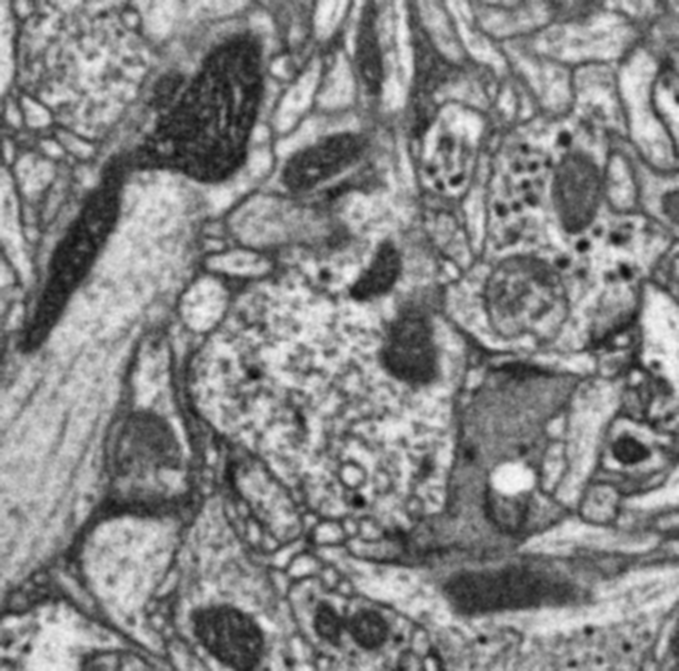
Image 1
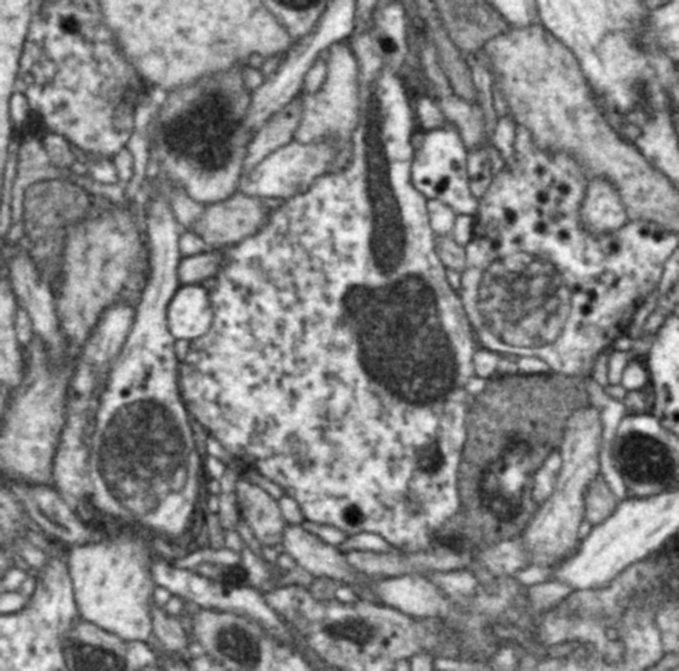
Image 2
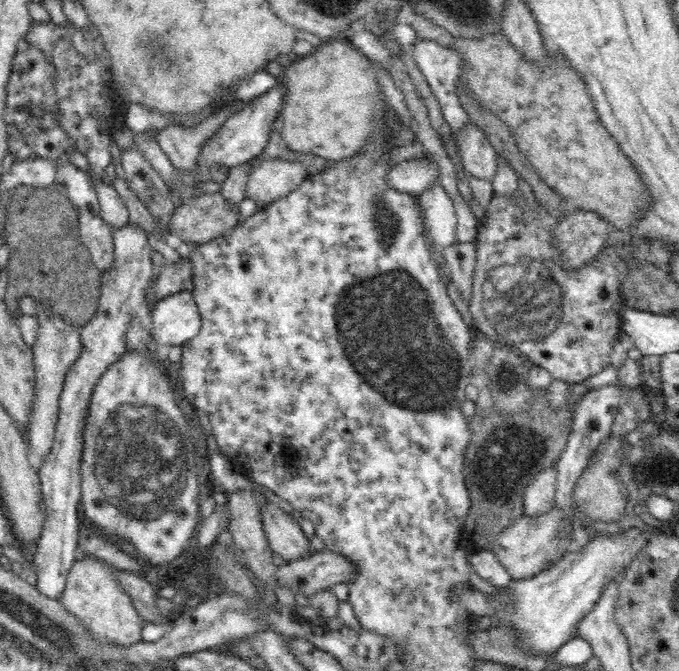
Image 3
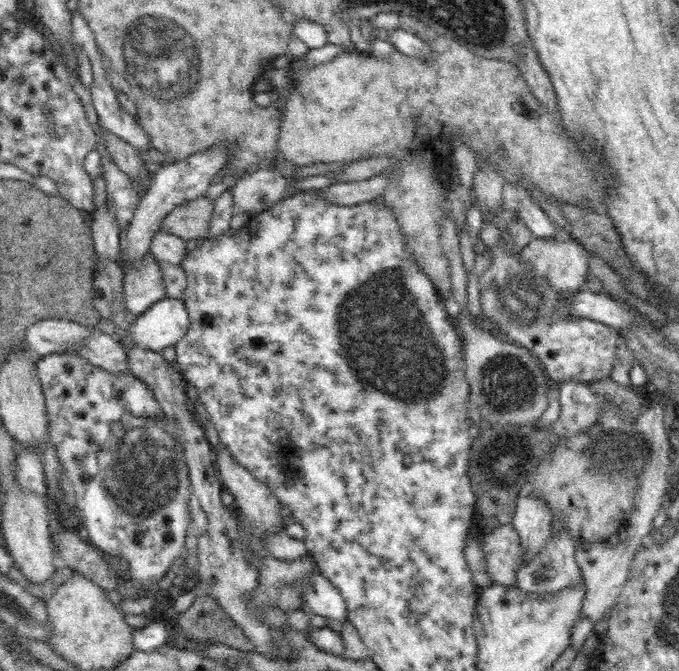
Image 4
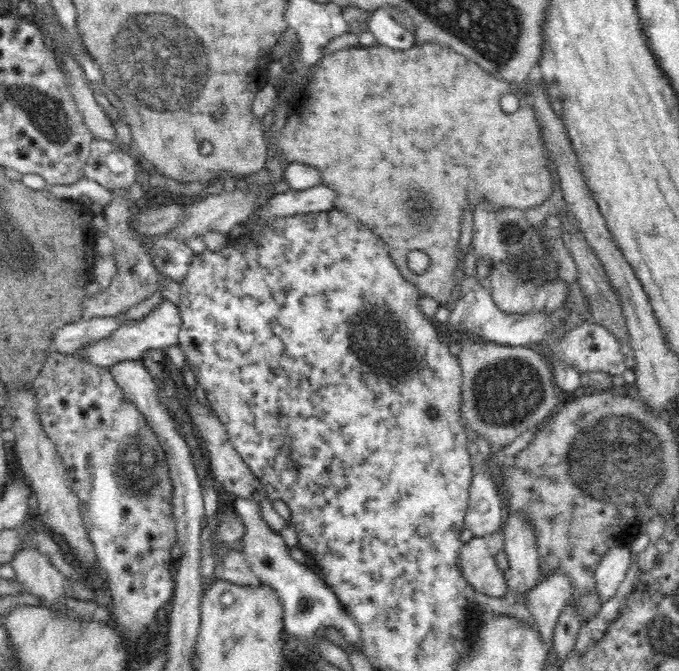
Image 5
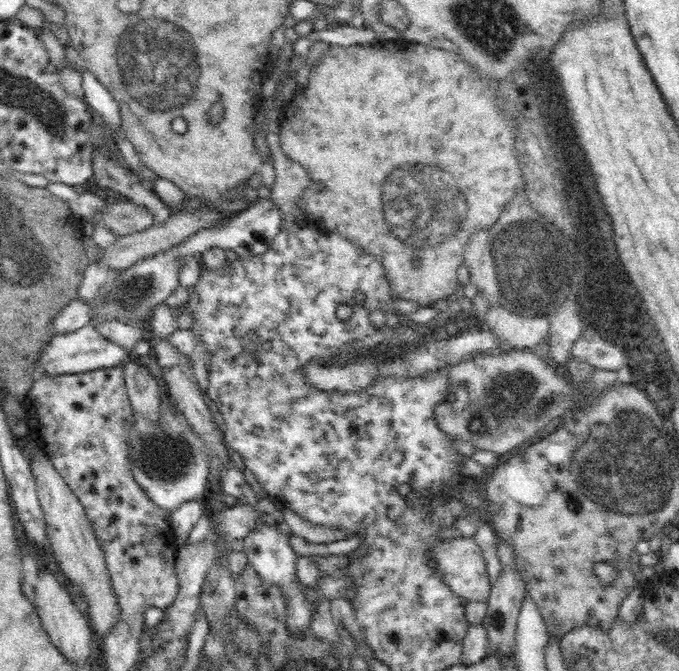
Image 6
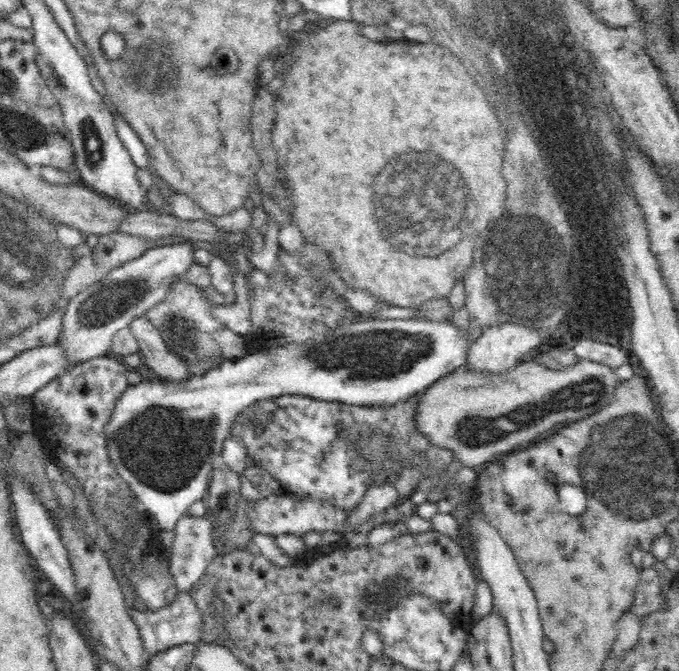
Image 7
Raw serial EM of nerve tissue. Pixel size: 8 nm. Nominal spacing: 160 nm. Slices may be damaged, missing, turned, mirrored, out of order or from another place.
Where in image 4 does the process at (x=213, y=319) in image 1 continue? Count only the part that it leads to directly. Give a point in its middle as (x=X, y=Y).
(x=165, y=324)

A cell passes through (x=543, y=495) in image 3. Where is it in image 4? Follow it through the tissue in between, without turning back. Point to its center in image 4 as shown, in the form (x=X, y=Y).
(x=534, y=519)

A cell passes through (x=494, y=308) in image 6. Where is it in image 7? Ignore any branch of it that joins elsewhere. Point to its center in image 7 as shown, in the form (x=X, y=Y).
(x=501, y=348)

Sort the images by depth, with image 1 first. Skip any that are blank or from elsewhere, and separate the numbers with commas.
1, 2, 3, 4, 5, 6, 7

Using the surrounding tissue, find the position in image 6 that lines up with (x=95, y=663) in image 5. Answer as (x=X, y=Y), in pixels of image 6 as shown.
(x=95, y=663)

